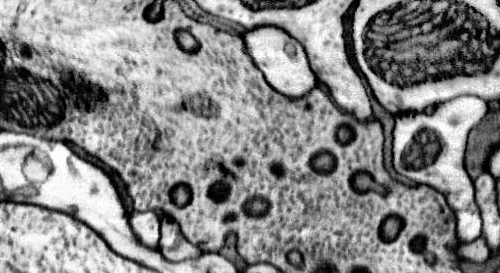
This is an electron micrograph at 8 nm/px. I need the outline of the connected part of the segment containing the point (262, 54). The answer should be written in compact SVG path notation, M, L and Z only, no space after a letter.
M258 27L258 29L246 31L244 41L246 41L246 49L250 57L254 59L254 63L258 63L258 69L264 73L266 81L282 95L302 97L312 87L316 87L316 75L312 73L308 65L304 47L296 39L292 39L286 31L278 27Z

